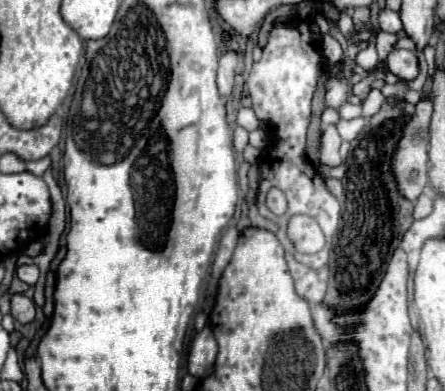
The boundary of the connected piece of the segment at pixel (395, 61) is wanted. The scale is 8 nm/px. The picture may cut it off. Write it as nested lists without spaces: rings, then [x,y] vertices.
[[[393,49],[387,57],[387,69],[397,75],[399,79],[415,79],[419,73],[419,61],[413,51],[407,49]]]

